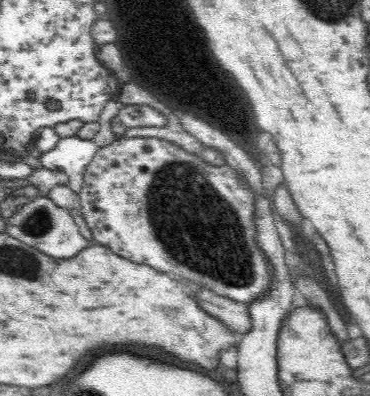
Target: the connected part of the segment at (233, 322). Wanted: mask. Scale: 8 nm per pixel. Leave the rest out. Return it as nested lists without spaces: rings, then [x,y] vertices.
[[[199,287],[197,299],[200,300],[201,306],[205,307],[205,310],[219,316],[237,334],[243,333],[251,327],[245,303],[215,294],[204,287]]]

